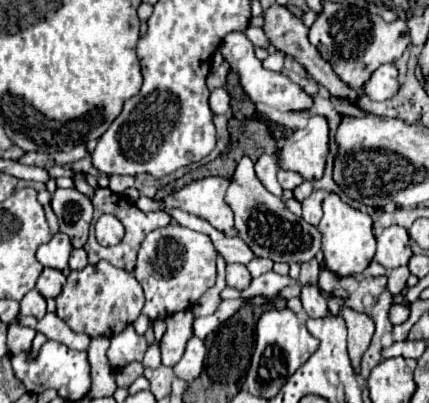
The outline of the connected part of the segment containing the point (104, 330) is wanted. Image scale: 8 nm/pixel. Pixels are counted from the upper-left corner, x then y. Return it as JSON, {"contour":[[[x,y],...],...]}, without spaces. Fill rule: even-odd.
{"contour":[[[108,261],[88,265],[82,271],[72,271],[64,285],[64,291],[56,297],[56,315],[76,333],[90,337],[114,337],[124,331],[140,315],[144,305],[144,293],[132,273],[112,267]]]}

